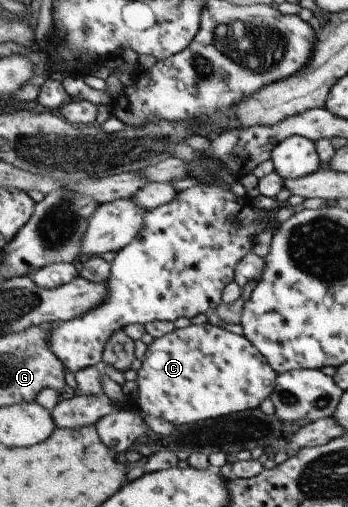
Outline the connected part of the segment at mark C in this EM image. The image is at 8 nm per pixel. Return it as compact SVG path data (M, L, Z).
M210 323L202 325L192 325L185 328L176 328L172 333L168 333L161 338L155 338L154 341L148 346L146 357L142 360L142 365L137 372L137 383L139 390L137 393L136 406L138 410L146 415L154 415L154 417L162 417L167 419L168 422L176 425L190 425L190 423L205 422L208 419L224 418L227 415L237 414L241 411L257 410L264 399L270 399L274 393L274 388L277 386L277 371L274 371L273 364L262 355L261 351L243 334L237 335L232 331L226 331L222 327L211 325Z

